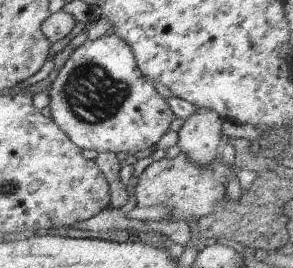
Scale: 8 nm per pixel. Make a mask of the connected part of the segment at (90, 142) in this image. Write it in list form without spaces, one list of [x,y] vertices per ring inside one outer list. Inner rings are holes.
[[[118,35],[89,38],[73,50],[50,88],[52,119],[82,150],[133,155],[156,145],[176,116],[152,81],[144,79],[132,49]]]

